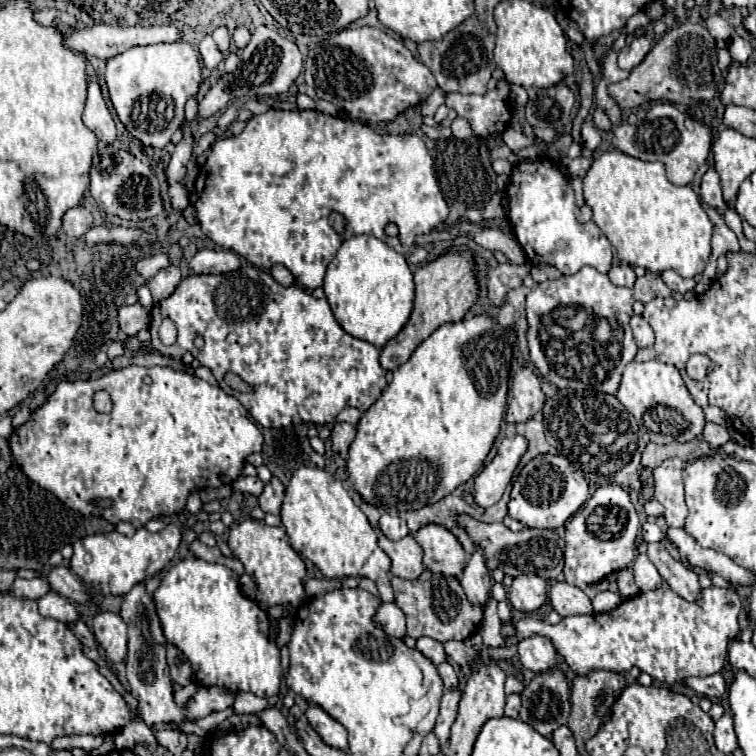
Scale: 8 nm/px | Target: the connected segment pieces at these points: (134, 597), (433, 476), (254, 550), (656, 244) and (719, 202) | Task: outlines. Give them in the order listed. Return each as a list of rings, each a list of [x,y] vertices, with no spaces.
[[[136,584],[122,602],[120,610],[122,620],[128,624],[128,656],[126,656],[126,678],[130,692],[138,698],[138,710],[142,710],[142,720],[148,726],[168,724],[168,722],[186,722],[186,712],[176,706],[172,696],[172,680],[166,664],[166,638],[156,614],[154,598],[146,594],[144,584]]]
[[[476,314],[460,322],[444,324],[432,332],[414,350],[410,360],[394,372],[392,382],[374,406],[364,412],[356,426],[358,434],[350,446],[348,458],[348,474],[354,490],[366,502],[382,508],[388,508],[392,494],[392,508],[404,512],[434,504],[470,480],[484,464],[500,432],[514,344],[516,332],[512,330],[510,342],[510,328],[502,328],[488,314]]]
[[[244,520],[230,528],[228,546],[234,552],[234,556],[244,564],[244,570],[254,578],[258,591],[256,601],[259,606],[262,608],[282,604],[298,606],[302,602],[304,598],[302,580],[306,576],[306,564],[300,558],[300,554],[290,546],[290,540],[282,526],[274,528],[258,520]]]
[[[618,150],[598,152],[584,176],[584,200],[588,206],[592,206],[592,220],[616,248],[620,262],[632,268],[642,266],[654,274],[674,270],[684,278],[694,278],[696,274],[704,272],[712,252],[710,238],[714,224],[702,208],[698,194],[690,186],[674,186],[672,182],[668,182],[662,162],[642,162]]]
[[[710,168],[704,176],[702,176],[702,182],[700,182],[700,198],[704,204],[720,210],[724,206],[724,200],[722,200],[722,190],[720,190],[720,176],[714,168]]]

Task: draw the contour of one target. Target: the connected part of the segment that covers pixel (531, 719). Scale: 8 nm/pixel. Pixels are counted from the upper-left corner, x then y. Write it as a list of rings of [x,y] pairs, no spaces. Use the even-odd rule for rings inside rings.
[[[560,668],[536,674],[522,690],[520,720],[550,738],[570,716],[570,682]]]

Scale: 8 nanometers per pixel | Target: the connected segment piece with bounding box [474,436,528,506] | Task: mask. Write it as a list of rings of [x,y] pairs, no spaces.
[[[524,436],[504,438],[500,442],[496,456],[484,466],[480,474],[474,476],[474,488],[476,488],[474,498],[478,504],[484,506],[496,504],[502,498],[526,448],[528,448],[528,440]]]

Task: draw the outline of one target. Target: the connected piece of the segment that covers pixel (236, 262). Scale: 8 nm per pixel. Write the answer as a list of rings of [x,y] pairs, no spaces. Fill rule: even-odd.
[[[200,250],[188,266],[194,274],[226,274],[240,268],[240,258],[230,250]]]

